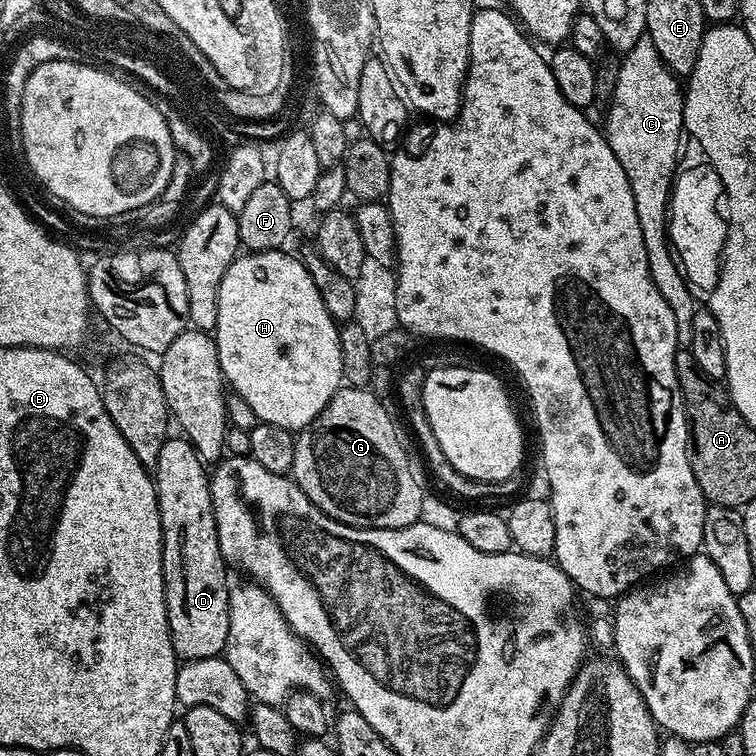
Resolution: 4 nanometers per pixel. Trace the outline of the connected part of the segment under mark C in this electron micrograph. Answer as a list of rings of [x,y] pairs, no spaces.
[[[645,32],[642,38],[634,44],[634,48],[623,55],[620,60],[618,80],[615,82],[615,90],[612,100],[607,105],[605,124],[602,131],[608,138],[610,150],[622,162],[622,170],[626,170],[626,178],[630,178],[630,190],[634,190],[634,210],[638,210],[638,226],[642,226],[642,238],[646,246],[646,254],[650,262],[650,278],[654,278],[654,286],[658,286],[658,294],[666,298],[666,306],[674,310],[676,319],[676,343],[681,349],[690,349],[690,326],[698,307],[693,289],[690,287],[681,271],[681,266],[674,255],[673,247],[668,237],[668,210],[669,193],[672,190],[673,177],[678,171],[678,163],[682,156],[682,138],[680,132],[685,131],[684,126],[684,95],[679,77],[673,75],[661,56],[654,49],[653,40]]]

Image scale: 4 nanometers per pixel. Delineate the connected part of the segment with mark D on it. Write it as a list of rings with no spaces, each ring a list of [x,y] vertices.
[[[165,439],[158,454],[154,483],[164,539],[164,601],[168,611],[168,629],[177,657],[181,661],[186,661],[219,656],[227,649],[230,583],[228,584],[228,576],[224,573],[226,571],[224,555],[218,546],[209,469],[189,440],[172,439]]]

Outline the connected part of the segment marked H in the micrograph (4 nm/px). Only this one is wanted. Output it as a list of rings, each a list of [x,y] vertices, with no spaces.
[[[284,250],[249,251],[247,254],[237,255],[236,259],[232,261],[232,265],[226,270],[226,274],[218,286],[218,322],[216,323],[214,339],[220,359],[220,368],[224,372],[224,379],[230,385],[231,391],[236,392],[242,398],[246,398],[246,402],[250,402],[250,410],[254,410],[257,421],[265,420],[274,426],[288,428],[296,434],[299,433],[301,428],[306,427],[310,422],[314,422],[314,418],[318,418],[318,414],[322,414],[326,402],[330,402],[330,398],[334,398],[334,394],[342,387],[344,376],[342,350],[339,346],[340,329],[337,321],[332,319],[332,316],[324,307],[318,287],[314,286],[314,281],[307,272],[303,259],[296,257],[295,260],[294,257],[287,256],[285,252]]]

